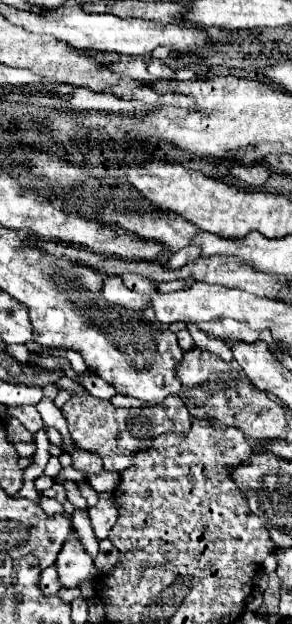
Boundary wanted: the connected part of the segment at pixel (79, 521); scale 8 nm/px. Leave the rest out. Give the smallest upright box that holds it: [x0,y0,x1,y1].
[71,511,99,557]

